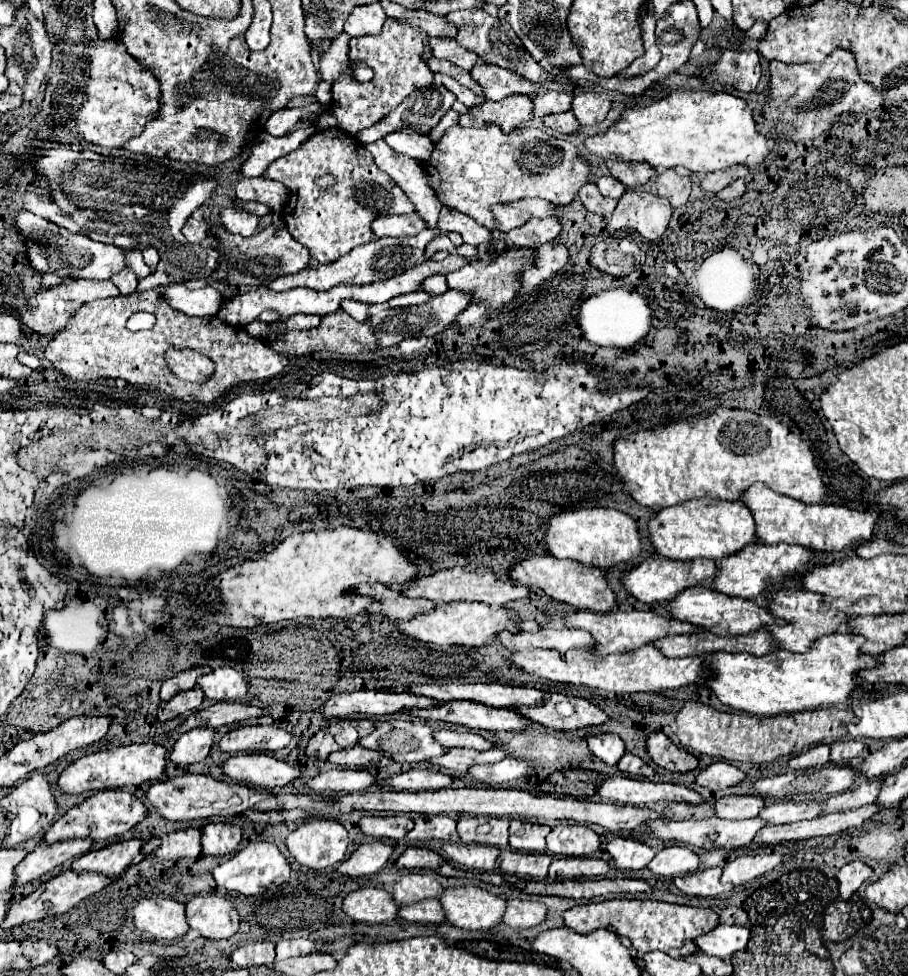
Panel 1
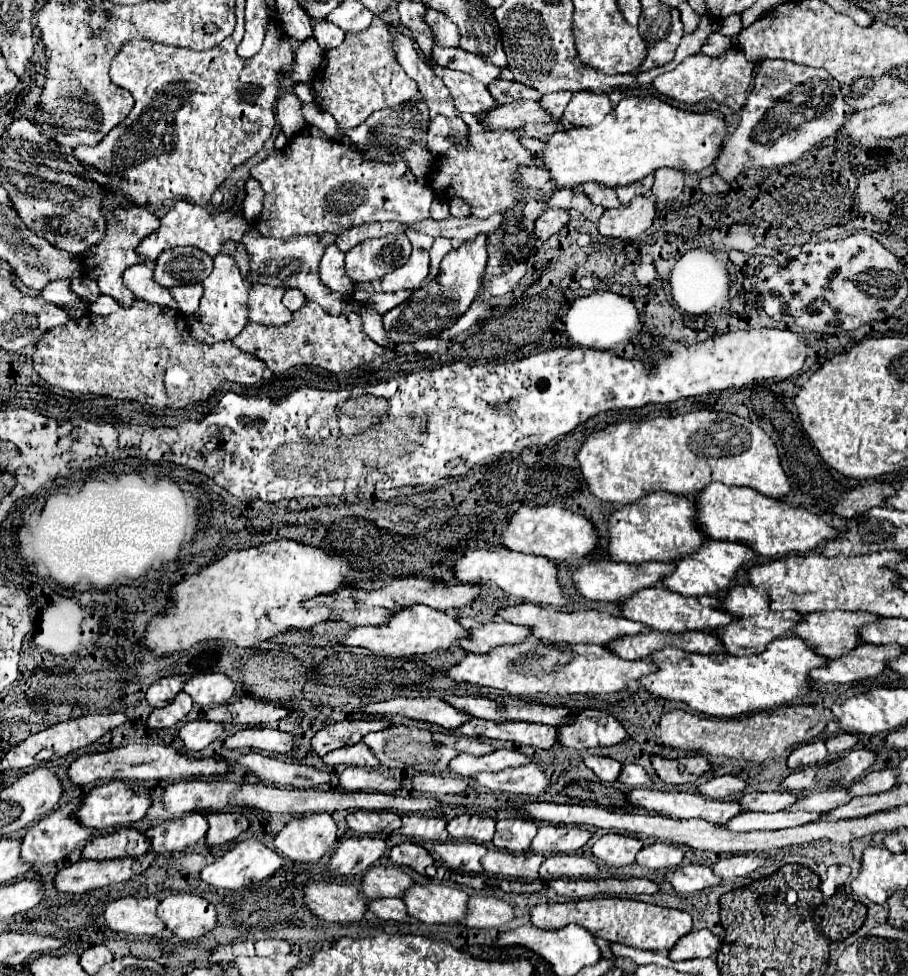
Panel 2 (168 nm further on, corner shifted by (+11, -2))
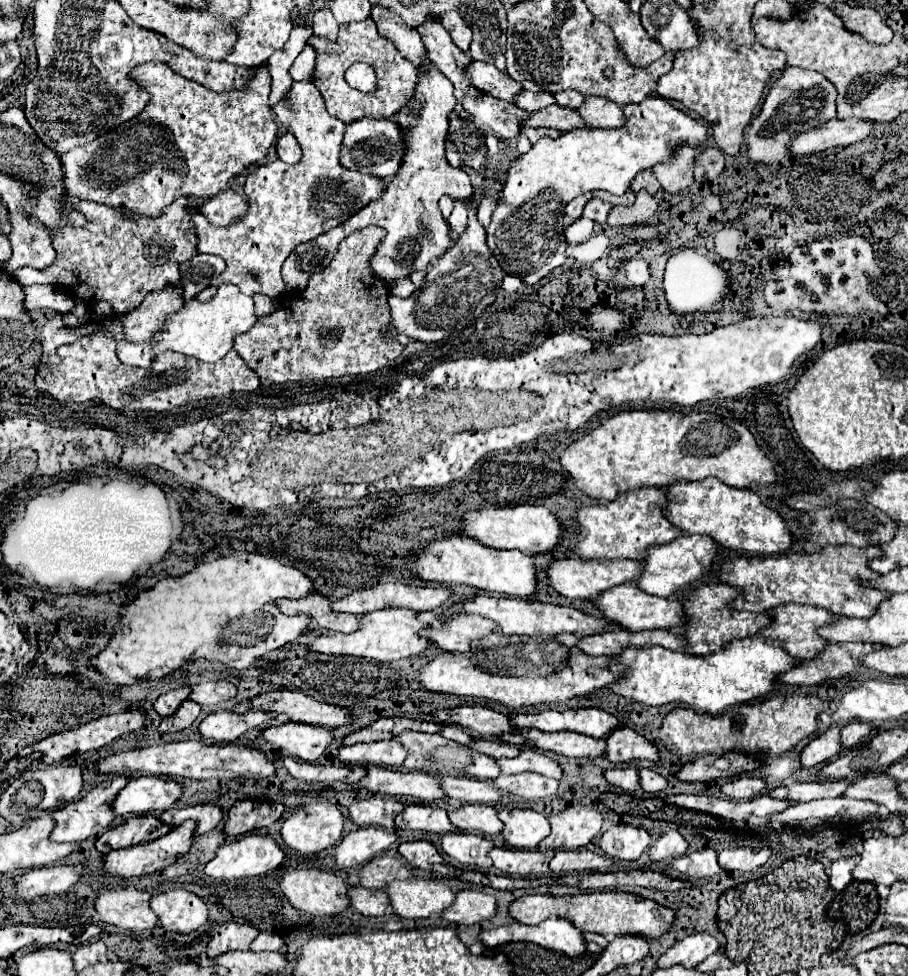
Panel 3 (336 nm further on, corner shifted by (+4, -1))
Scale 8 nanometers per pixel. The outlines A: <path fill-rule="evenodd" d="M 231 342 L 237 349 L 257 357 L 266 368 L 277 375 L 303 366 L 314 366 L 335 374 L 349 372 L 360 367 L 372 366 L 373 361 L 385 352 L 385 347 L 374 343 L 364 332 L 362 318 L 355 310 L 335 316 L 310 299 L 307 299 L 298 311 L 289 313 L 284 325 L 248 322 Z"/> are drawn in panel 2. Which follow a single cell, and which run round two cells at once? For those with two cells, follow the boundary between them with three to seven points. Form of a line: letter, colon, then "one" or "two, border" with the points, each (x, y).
A: one

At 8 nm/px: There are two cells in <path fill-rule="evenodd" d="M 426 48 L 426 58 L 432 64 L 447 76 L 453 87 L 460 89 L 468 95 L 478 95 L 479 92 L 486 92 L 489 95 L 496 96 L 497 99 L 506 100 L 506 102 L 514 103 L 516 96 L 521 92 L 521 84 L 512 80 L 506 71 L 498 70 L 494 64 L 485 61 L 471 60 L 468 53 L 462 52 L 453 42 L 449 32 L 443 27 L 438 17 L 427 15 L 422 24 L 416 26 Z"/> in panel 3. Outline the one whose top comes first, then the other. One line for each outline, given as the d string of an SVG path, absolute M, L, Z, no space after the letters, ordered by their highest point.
M427 15L416 29L425 45L426 58L451 80L453 87L468 95L478 95L479 91L471 85L469 77L464 72L465 65L469 64L471 57L453 42L440 19Z
M470 60L464 72L477 91L486 92L506 102L514 103L522 89L521 84L512 80L506 71L502 72L494 64L485 61Z

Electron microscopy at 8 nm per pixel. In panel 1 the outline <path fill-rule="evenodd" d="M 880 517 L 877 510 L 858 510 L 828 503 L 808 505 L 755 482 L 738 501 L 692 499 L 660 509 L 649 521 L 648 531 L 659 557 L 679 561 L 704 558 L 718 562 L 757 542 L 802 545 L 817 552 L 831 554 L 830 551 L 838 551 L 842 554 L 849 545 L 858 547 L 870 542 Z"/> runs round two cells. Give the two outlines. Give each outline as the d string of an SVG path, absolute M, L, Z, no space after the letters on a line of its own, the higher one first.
M760 482L753 483L740 500L751 510L756 520L758 542L769 545L802 545L827 554L831 554L830 551L842 554L843 549L849 545L858 547L870 542L881 517L877 510L858 510L828 503L808 505L798 499L779 495Z
M692 499L673 507L665 507L652 516L648 531L659 557L679 561L704 558L718 562L758 542L756 520L741 500Z

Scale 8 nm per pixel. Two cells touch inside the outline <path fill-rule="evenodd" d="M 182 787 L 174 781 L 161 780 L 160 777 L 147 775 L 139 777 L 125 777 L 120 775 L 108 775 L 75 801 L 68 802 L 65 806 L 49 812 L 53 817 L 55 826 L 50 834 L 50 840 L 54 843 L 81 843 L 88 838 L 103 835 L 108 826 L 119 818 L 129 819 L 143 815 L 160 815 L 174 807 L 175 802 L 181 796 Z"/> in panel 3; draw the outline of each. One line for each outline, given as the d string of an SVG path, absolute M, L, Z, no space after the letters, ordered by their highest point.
M108 775L95 785L92 790L87 791L75 801L68 802L65 806L49 812L53 817L55 826L50 834L50 840L54 843L81 843L88 838L103 835L108 826L115 820L115 815L110 809L110 804L117 797L117 793L127 784L128 777L120 775Z
M147 775L128 777L127 784L110 804L113 815L129 819L143 815L160 815L174 807L182 787L174 781Z

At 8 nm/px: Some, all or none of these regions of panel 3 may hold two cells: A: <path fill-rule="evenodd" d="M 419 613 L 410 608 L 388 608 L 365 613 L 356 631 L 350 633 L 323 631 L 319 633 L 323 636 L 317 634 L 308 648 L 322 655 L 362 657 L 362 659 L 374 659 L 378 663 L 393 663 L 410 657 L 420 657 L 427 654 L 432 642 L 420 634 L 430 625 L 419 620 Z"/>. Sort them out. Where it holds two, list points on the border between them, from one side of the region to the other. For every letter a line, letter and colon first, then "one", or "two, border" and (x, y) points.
A: one

